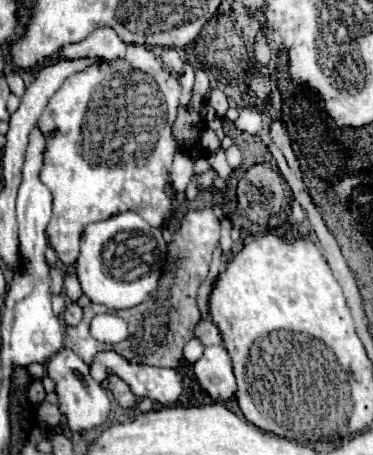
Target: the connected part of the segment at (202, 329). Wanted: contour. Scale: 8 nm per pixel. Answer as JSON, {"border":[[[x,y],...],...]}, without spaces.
{"border":[[[202,318],[196,326],[194,326],[194,338],[202,342],[202,346],[212,346],[212,344],[222,344],[222,336],[218,332],[218,328],[212,324],[212,320]]]}

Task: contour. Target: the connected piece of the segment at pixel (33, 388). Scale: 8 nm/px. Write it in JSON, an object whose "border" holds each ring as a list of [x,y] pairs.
{"border":[[[34,378],[32,384],[28,386],[28,400],[32,404],[36,404],[36,406],[44,400],[44,388],[42,388],[42,380],[40,378]]]}

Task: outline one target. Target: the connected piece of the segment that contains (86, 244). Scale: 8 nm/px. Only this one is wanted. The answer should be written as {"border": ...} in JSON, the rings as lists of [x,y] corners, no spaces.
{"border":[[[122,212],[84,228],[76,260],[76,276],[84,294],[92,302],[104,304],[110,310],[134,308],[156,288],[164,258],[166,242],[160,228],[150,226],[136,212]]]}

